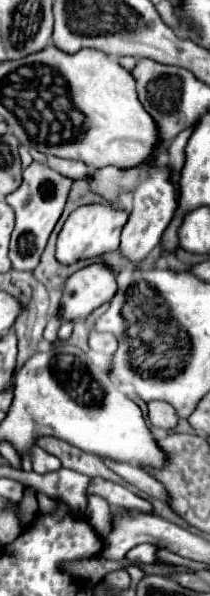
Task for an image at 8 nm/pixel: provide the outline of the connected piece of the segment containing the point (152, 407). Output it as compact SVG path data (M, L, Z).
M151 401L151 403L147 403L147 407L149 407L149 421L151 421L151 425L163 427L167 431L177 427L179 415L177 415L173 405L169 405L165 401Z

